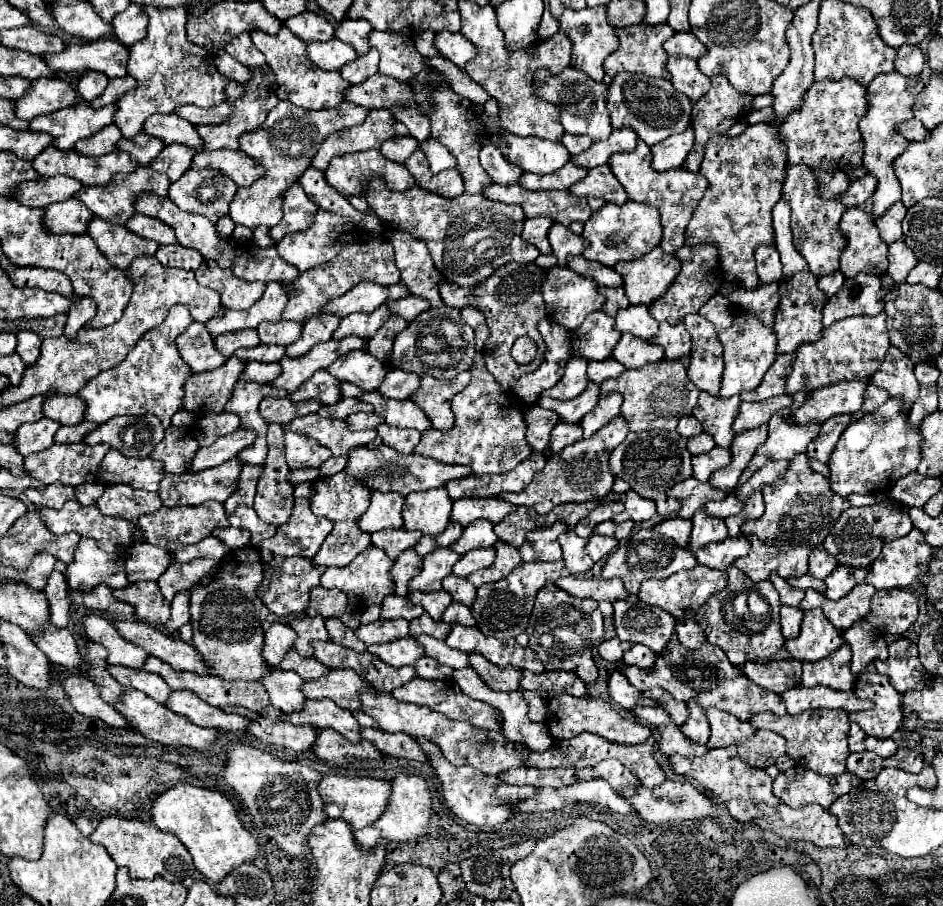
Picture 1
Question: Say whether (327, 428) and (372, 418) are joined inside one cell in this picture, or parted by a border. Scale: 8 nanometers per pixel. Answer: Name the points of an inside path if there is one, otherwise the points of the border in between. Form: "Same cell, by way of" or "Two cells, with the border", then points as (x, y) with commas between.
Two cells, with the border (346, 420), (346, 425), (349, 426), (351, 430), (363, 431), (366, 429), (376, 429)

